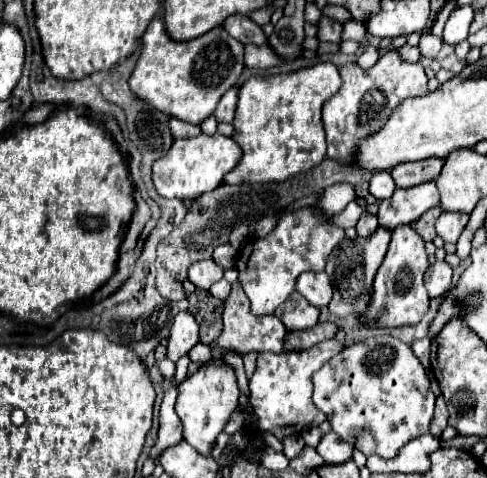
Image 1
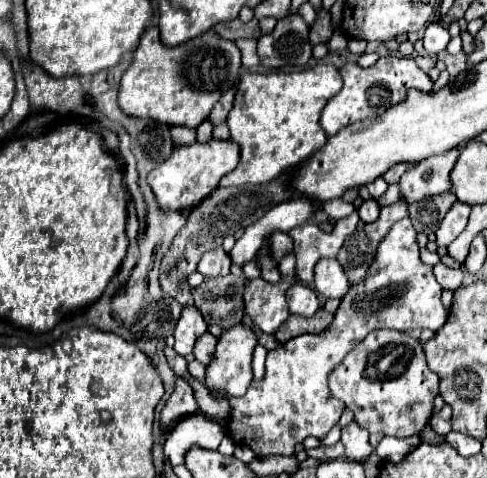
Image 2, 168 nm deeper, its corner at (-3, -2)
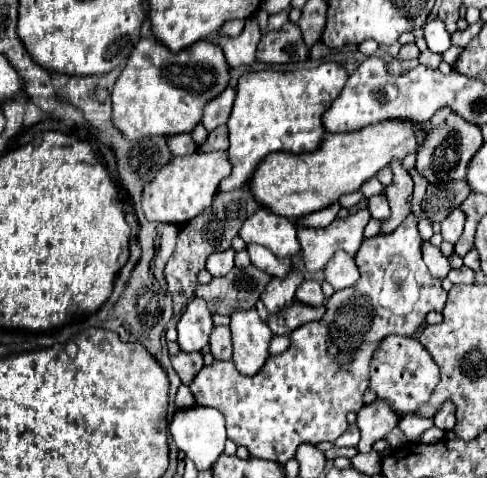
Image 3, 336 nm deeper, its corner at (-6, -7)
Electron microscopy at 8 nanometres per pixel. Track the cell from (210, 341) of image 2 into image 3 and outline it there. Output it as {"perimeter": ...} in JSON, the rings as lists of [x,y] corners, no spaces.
{"perimeter":[[[217,326],[217,328],[213,328],[213,332],[209,336],[209,350],[211,350],[215,360],[229,360],[231,358],[233,346],[231,346],[229,326]]]}

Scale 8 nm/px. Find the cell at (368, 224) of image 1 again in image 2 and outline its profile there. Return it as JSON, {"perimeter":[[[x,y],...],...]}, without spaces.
{"perimeter":[[[366,199],[366,201],[358,207],[358,213],[360,213],[360,219],[362,219],[364,223],[372,223],[372,221],[376,221],[378,215],[380,215],[380,205],[378,205],[376,199]]]}

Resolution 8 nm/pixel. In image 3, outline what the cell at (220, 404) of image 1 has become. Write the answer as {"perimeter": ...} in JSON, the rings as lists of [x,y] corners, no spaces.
{"perimeter":[[[239,310],[231,314],[231,342],[233,342],[233,364],[243,376],[255,376],[267,360],[269,340],[273,332],[259,318],[257,310]]]}

